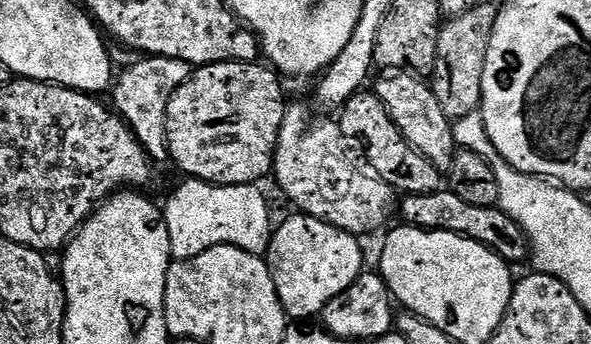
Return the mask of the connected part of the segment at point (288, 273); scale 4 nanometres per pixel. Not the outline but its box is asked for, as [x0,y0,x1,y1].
[264,214,362,322]

